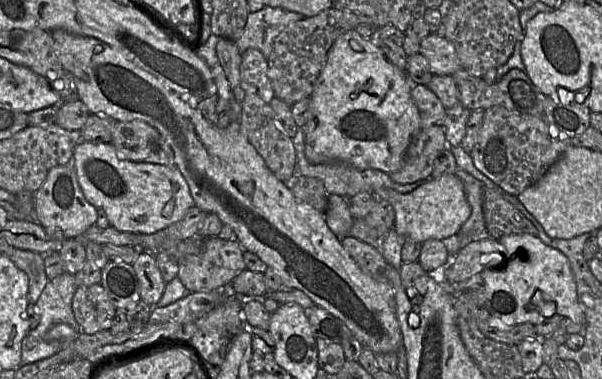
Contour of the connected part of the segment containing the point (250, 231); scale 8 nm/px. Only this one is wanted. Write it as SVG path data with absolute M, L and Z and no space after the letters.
M62 29L53 30L51 34L62 67L73 76L78 97L85 104L91 114L104 115L111 118L112 120L121 122L141 120L154 127L164 137L166 142L171 147L174 153L174 165L176 165L185 178L189 186L191 196L194 200L194 204L197 208L208 214L217 215L224 226L228 226L232 230L233 237L239 242L245 251L256 254L281 278L283 285L303 291L316 306L325 309L333 316L340 319L351 331L353 337L358 340L364 348L370 349L375 354L396 352L398 350L398 348L402 345L402 333L396 316L395 291L392 285L389 282L376 281L362 271L362 269L342 246L341 239L338 238L328 227L325 220L325 213L317 211L311 205L296 198L290 189L285 185L285 183L280 181L267 167L264 159L258 153L256 148L249 142L246 135L242 133L240 116L242 112L242 102L246 93L241 87L242 56L234 40L220 37L216 45L216 54L218 56L220 65L217 63L211 68L212 77L217 87L217 93L228 101L228 114L231 120L227 127L218 128L215 124L205 119L197 108L191 107L186 101L184 101L180 97L180 94L167 87L156 76L138 67L136 64L128 60L120 51L114 49L106 43L96 38L74 35Z

